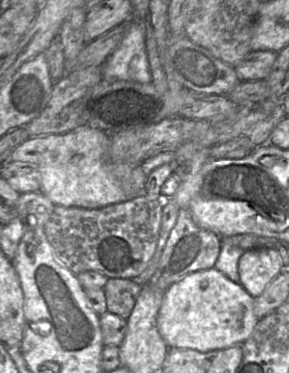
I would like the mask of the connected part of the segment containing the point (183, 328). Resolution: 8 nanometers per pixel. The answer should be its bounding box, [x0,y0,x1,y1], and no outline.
[157,267,258,352]

